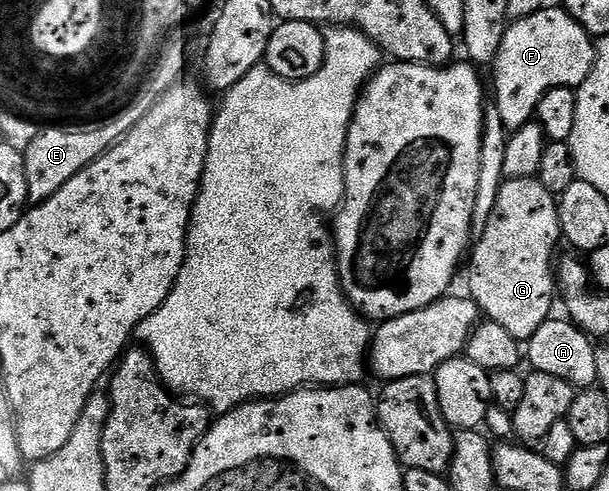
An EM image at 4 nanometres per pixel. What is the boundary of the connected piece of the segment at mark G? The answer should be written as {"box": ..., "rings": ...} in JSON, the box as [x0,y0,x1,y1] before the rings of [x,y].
{"box":[467,178,563,344],"rings":[[[511,178],[502,181],[500,188],[497,189],[497,199],[495,200],[495,208],[491,212],[491,216],[487,220],[487,224],[480,231],[479,237],[476,239],[475,245],[471,250],[471,257],[469,262],[469,290],[467,290],[468,297],[476,302],[481,309],[482,315],[488,321],[500,324],[507,332],[511,332],[511,336],[515,336],[517,341],[525,344],[531,336],[535,336],[535,332],[539,332],[539,328],[543,328],[543,324],[548,322],[553,310],[553,294],[555,298],[555,258],[553,262],[553,249],[557,246],[557,241],[562,241],[563,235],[561,233],[561,225],[559,224],[559,212],[557,211],[558,199],[550,190],[543,188],[543,184],[537,181],[536,178]]]}

